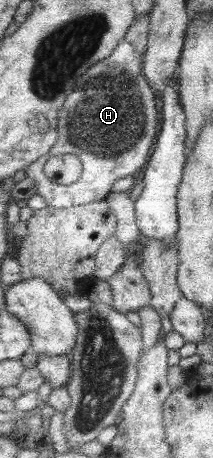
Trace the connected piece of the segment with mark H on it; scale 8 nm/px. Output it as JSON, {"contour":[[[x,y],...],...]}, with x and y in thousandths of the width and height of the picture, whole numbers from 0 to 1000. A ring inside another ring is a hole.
{"contour":[[[601,87],[563,92],[516,127],[408,153],[357,201],[319,210],[277,245],[277,299],[221,341],[117,371],[164,397],[225,452],[315,456],[474,439],[526,421],[516,406],[592,384],[634,384],[718,336],[742,297],[742,218],[676,166],[676,118]],[[347,336],[390,356],[376,393],[324,404],[263,402],[225,389],[211,362],[263,338]]]}

